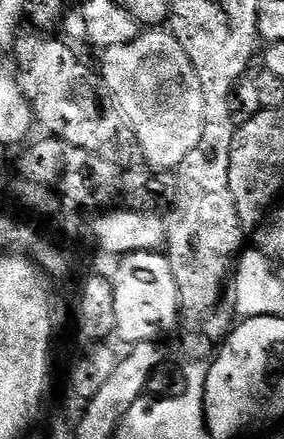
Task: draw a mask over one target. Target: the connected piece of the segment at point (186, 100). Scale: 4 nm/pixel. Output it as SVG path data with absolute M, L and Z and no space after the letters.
M143 30L143 31L140 31L138 38L136 38L136 40L134 40L133 42L125 42L121 46L113 46L112 48L108 48L106 49L106 51L102 53L102 56L103 56L103 68L101 67L101 75L103 78L103 83L107 85L108 92L110 92L111 95L115 97L115 103L119 111L122 112L123 119L126 120L127 125L131 127L131 135L133 137L134 143L137 145L137 148L139 143L139 148L141 151L143 151L144 158L148 160L148 161L147 160L144 160L144 161L146 161L146 163L150 165L152 169L155 169L155 170L178 169L179 164L181 162L185 162L185 157L187 157L193 151L193 146L197 146L197 141L199 141L199 139L201 138L201 129L205 127L205 98L201 94L201 78L197 78L197 70L193 70L193 62L189 58L189 54L185 54L185 50L181 50L181 42L177 42L177 38L169 30Z

